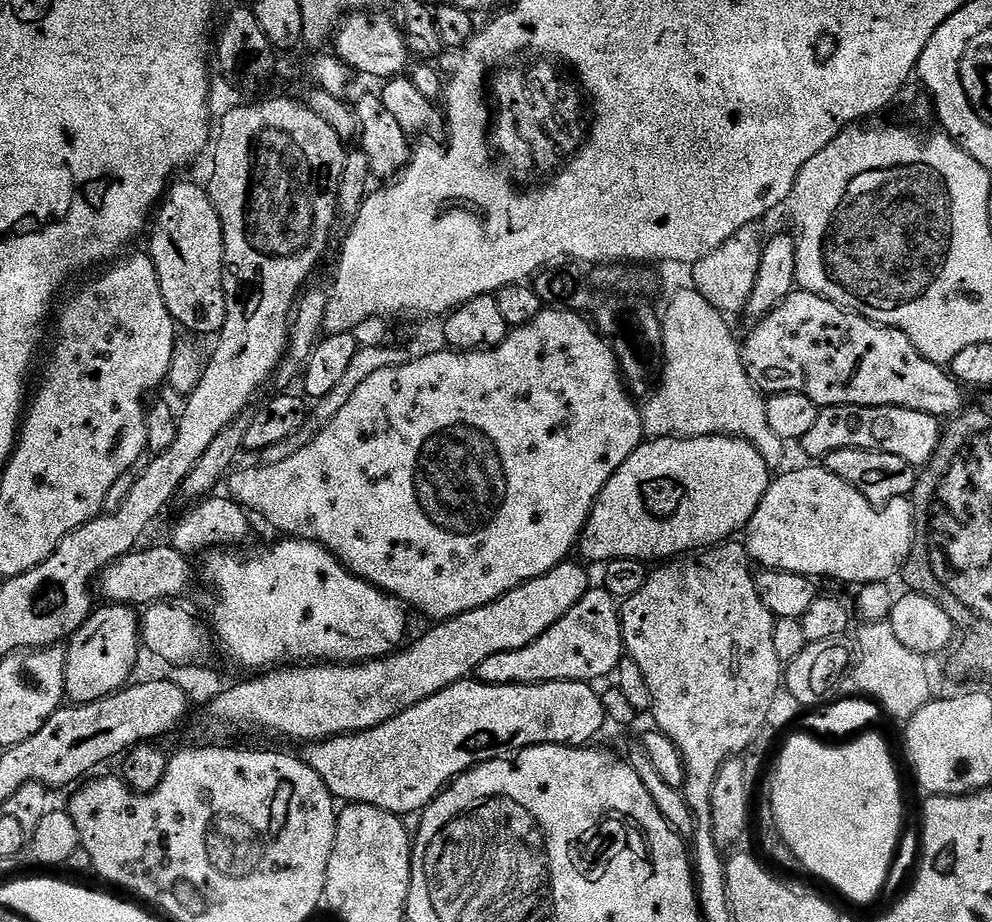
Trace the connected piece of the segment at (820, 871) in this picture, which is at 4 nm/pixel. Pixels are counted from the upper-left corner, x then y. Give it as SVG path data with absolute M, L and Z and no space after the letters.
M793 742L789 747L780 748L780 761L776 764L776 773L772 776L772 809L776 819L776 828L780 836L790 846L798 858L803 871L813 872L820 880L825 880L832 888L837 888L848 900L856 904L868 904L884 888L888 880L888 871L892 868L892 859L896 856L896 847L900 844L900 827L904 824L904 800L900 797L900 776L896 773L896 764L892 761L892 752L885 742L862 742L861 745L849 746L845 752L825 750L821 744Z

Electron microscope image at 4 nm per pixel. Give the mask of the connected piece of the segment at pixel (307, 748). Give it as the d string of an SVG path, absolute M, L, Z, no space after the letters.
M475 678L459 680L456 684L451 684L446 690L418 702L418 706L410 706L402 714L390 718L390 722L382 722L382 726L374 726L365 732L348 732L344 736L332 736L328 740L317 740L303 745L302 759L304 763L310 766L322 778L322 782L330 790L330 794L340 802L349 804L369 804L378 806L387 812L393 812L394 815L401 818L408 818L411 812L415 814L423 813L424 809L449 787L451 781L464 772L469 772L471 768L477 768L480 764L485 764L491 760L507 758L520 752L523 748L533 748L539 744L566 744L569 746L588 746L593 743L592 740L606 725L604 714L604 702L601 693L595 692L591 683L579 680L578 682L542 682L541 684L482 684Z

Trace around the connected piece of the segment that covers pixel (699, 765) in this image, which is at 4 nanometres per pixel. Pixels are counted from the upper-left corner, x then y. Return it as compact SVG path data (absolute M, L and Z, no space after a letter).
M721 542L713 547L697 550L679 558L673 558L659 566L653 567L646 578L646 586L638 590L631 598L623 601L620 608L620 625L624 631L624 651L634 662L638 662L638 670L642 670L642 678L646 678L646 686L650 686L652 707L650 716L656 719L655 727L665 733L678 746L684 763L684 787L682 789L686 802L692 801L691 808L700 808L700 812L712 811L712 795L714 794L714 778L718 778L718 770L726 761L739 757L754 742L758 730L762 730L766 714L770 714L770 702L774 702L778 687L778 676L782 672L782 662L774 650L774 626L776 617L771 610L762 606L762 598L758 598L756 578L753 569L748 569L750 557L743 543Z

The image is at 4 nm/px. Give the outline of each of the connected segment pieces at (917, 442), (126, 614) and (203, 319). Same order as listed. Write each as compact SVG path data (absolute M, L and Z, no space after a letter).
M830 406L821 408L815 425L798 441L808 456L823 458L834 450L874 450L882 454L895 454L898 458L917 466L930 462L940 445L941 417L922 410L898 406Z
M109 603L104 607L108 608L97 607L66 644L64 694L73 704L89 704L121 691L133 679L136 659L142 653L137 613L132 613L135 611L127 604Z
M179 180L169 187L158 205L150 228L150 255L158 270L162 298L166 298L177 325L212 338L222 330L228 313L224 297L224 231L207 191L201 185L199 188L188 180Z

